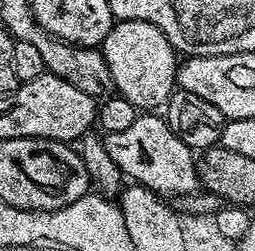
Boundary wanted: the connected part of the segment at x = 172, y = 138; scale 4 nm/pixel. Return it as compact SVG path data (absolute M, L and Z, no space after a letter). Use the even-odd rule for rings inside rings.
M142 113L128 129L105 136L106 148L112 161L122 170L127 180L142 183L163 197L192 195L199 190L198 165L195 152L166 124L158 113Z

